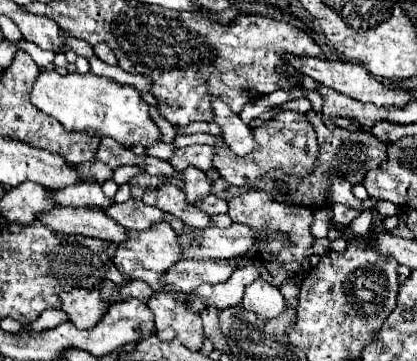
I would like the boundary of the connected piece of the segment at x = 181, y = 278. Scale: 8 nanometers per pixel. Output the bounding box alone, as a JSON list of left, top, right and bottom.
[165,260,237,292]

